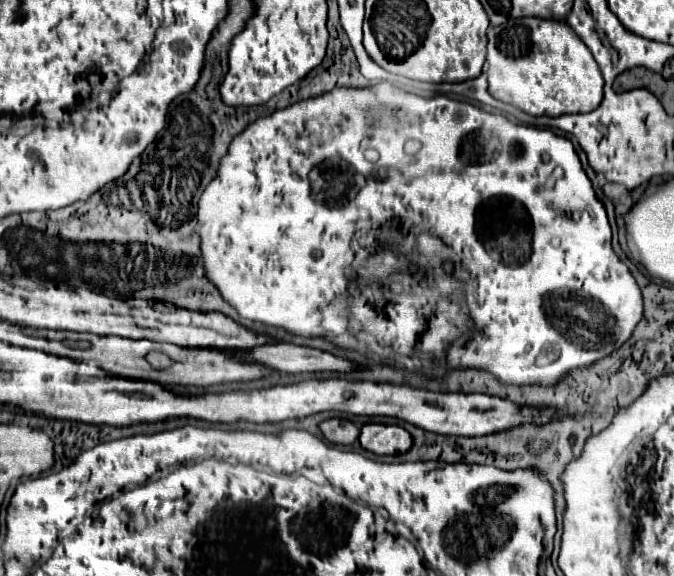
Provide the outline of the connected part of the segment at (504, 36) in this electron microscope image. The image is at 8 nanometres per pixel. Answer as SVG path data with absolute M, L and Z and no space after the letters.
M527 16L491 26L487 38L489 94L493 98L513 104L531 116L593 112L601 104L605 84L601 70L567 22Z

